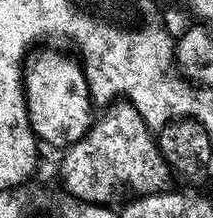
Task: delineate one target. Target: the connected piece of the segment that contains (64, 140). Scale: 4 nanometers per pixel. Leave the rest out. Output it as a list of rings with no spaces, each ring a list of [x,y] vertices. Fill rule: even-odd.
[[[38,50],[28,57],[23,67],[27,115],[40,143],[48,142],[51,146],[66,148],[80,142],[93,125],[91,93],[83,75],[83,67],[74,57],[71,59],[57,50]]]

